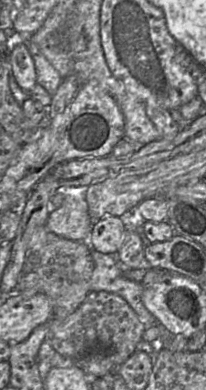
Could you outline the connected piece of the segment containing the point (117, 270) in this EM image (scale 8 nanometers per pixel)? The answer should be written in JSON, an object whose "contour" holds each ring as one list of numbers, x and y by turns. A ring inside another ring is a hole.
{"contour":[[89,236,83,240,91,249,94,270,90,279,90,291,106,291,122,297,137,314,145,327,158,324,156,318,142,302,142,284,124,277,122,263,113,255,95,250]]}

